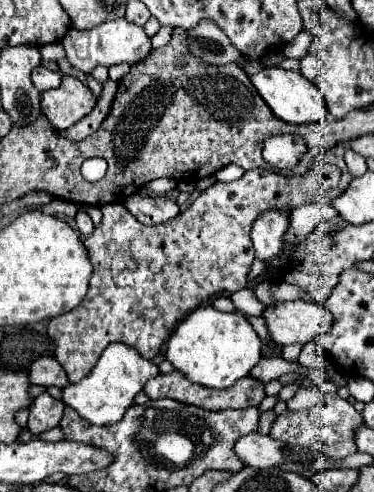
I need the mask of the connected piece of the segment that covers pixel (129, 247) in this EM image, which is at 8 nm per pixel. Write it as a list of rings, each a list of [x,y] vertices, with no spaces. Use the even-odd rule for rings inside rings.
[[[322,165],[318,169],[308,171],[302,177],[284,177],[272,169],[252,169],[246,171],[238,181],[232,183],[214,183],[206,191],[198,195],[198,199],[180,213],[174,223],[168,221],[158,227],[146,227],[138,223],[130,211],[126,211],[120,203],[108,203],[102,207],[102,223],[94,229],[90,237],[84,239],[84,247],[92,261],[92,279],[90,289],[82,303],[50,321],[48,335],[56,343],[56,359],[68,375],[70,383],[76,383],[96,365],[102,351],[114,343],[126,343],[136,349],[142,357],[152,359],[158,355],[162,343],[170,337],[174,327],[194,309],[222,295],[230,295],[248,285],[250,265],[254,261],[254,253],[250,252],[252,241],[250,227],[254,219],[272,207],[292,211],[294,207],[314,201],[314,197],[324,197],[330,187],[336,187],[340,181],[340,169],[334,165]]]

